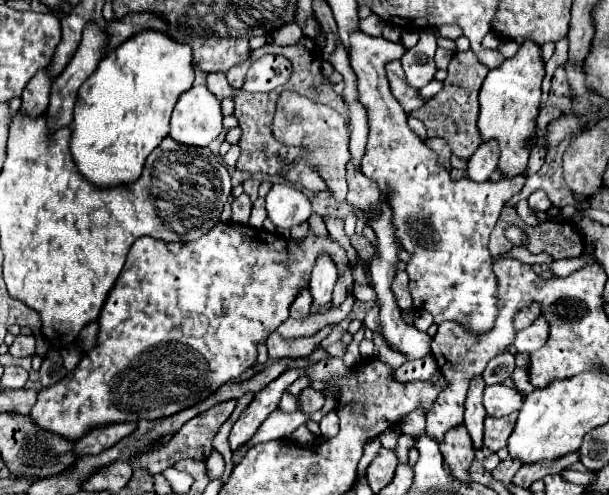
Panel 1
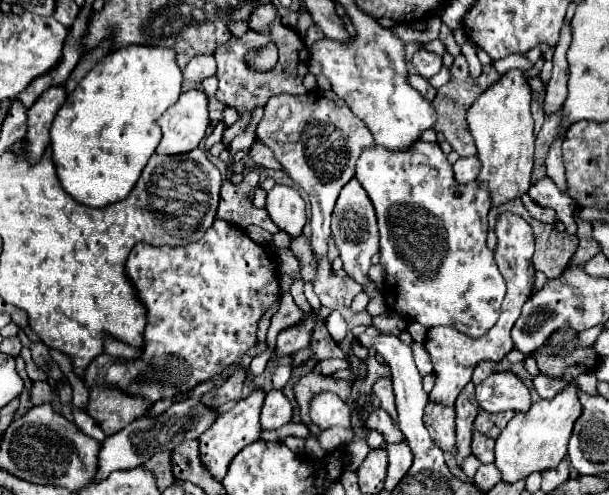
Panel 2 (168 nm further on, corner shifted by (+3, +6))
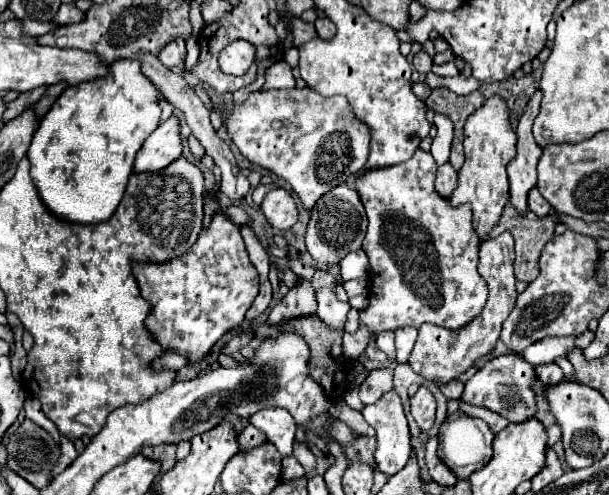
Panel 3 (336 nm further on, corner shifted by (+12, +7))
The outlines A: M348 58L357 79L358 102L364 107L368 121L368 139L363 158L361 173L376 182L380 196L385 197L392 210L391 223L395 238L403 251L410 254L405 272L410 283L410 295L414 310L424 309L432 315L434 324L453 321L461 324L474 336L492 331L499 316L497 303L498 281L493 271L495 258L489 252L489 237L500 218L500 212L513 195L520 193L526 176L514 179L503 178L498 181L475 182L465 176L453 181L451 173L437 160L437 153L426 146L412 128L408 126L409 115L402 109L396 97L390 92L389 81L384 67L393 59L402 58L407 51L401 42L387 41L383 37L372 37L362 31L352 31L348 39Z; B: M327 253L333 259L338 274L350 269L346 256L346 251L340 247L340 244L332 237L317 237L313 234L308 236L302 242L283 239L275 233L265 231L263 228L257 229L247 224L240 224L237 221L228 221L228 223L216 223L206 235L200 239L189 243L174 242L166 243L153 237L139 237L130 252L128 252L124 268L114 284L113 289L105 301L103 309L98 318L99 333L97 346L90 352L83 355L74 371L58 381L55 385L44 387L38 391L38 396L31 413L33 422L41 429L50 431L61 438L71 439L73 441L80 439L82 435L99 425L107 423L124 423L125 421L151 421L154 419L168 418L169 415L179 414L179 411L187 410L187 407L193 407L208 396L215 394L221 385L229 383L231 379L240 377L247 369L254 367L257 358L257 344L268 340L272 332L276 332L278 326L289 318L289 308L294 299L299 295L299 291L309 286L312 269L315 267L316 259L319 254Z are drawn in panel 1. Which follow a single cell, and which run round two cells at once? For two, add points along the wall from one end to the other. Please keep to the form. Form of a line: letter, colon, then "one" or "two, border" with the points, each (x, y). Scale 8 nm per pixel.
A: one
B: one

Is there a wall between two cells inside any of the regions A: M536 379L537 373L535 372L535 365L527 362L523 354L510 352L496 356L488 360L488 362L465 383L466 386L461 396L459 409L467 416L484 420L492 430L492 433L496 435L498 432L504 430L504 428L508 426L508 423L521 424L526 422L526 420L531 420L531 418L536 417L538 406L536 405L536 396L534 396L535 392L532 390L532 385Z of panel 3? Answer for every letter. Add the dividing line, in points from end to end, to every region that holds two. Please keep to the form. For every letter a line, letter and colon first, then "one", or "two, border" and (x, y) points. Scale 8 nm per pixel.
A: two, border (461, 401), (486, 407), (495, 413), (499, 413), (509, 422)

